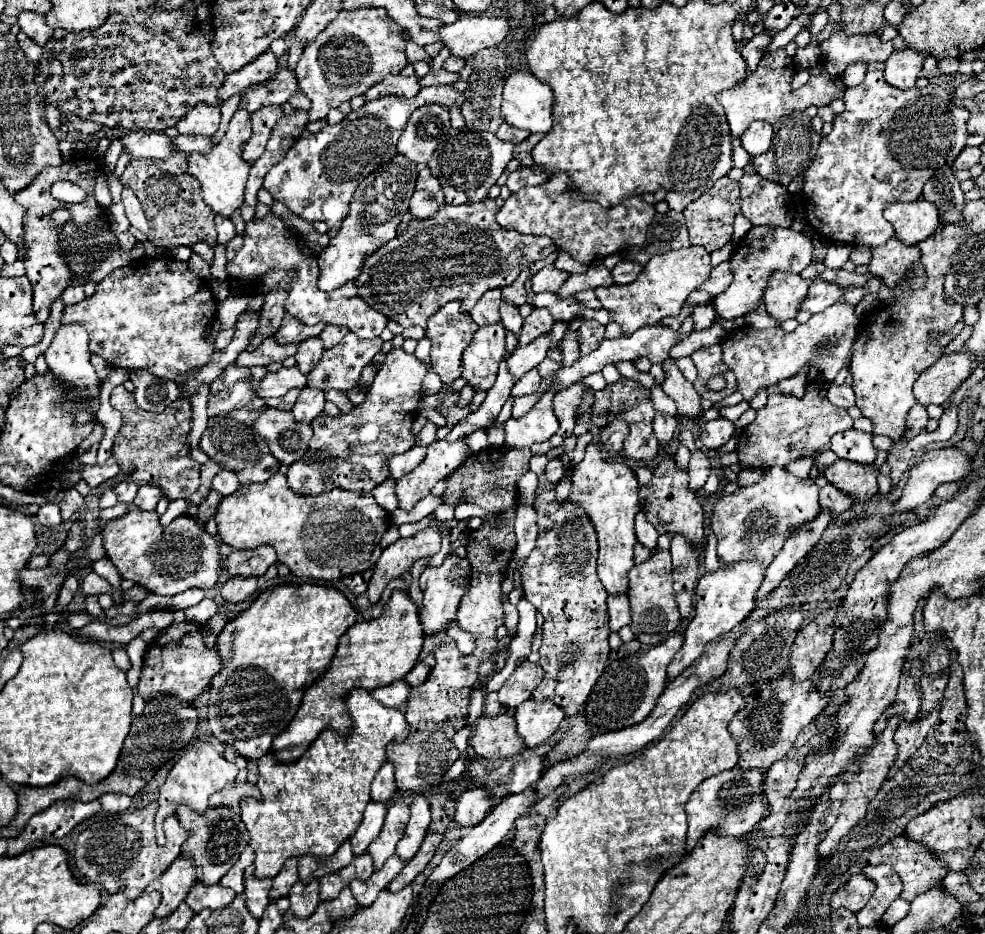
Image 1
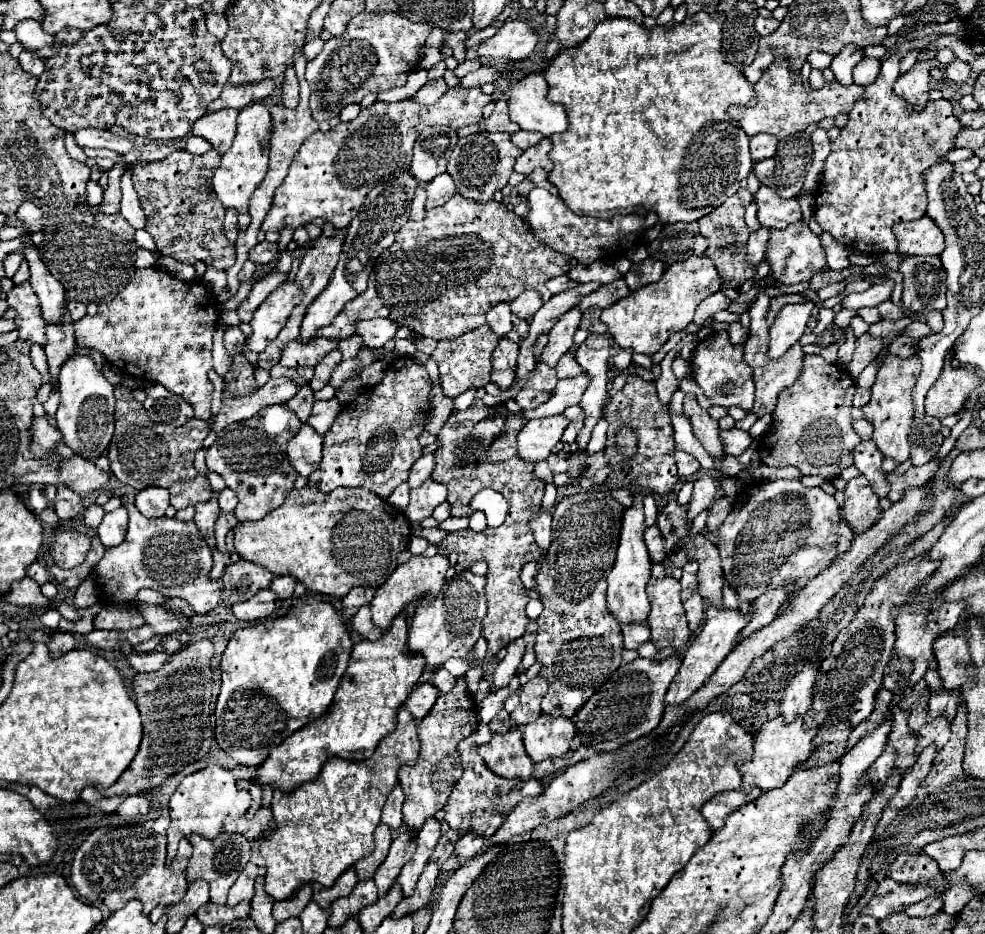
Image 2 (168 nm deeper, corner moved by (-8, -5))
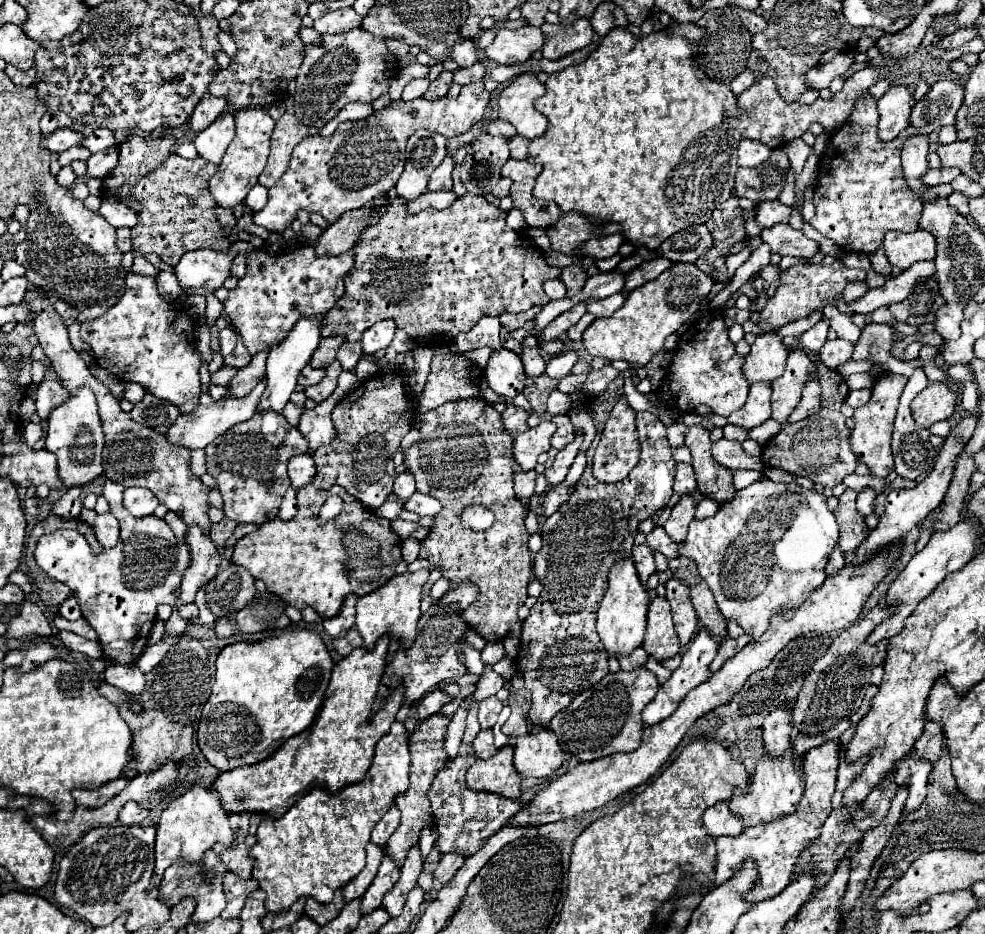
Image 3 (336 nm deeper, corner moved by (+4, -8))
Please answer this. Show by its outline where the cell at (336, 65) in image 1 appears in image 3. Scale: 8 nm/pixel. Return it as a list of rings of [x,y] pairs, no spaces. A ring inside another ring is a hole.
[[[364,29],[338,35],[320,35],[318,45],[306,45],[306,57],[296,77],[296,117],[308,127],[324,127],[334,115],[352,101],[376,101],[388,93],[390,81],[398,73],[396,57],[386,49],[386,41]]]

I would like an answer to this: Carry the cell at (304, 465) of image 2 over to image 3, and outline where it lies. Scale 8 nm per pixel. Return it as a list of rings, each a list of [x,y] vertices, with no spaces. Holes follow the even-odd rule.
[[[298,455],[296,459],[290,459],[288,475],[290,475],[294,491],[312,483],[312,479],[316,475],[316,465],[312,463],[312,457],[310,455]]]

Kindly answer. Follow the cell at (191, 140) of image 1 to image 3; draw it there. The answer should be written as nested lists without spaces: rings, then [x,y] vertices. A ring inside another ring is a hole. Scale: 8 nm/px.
[[[110,147],[110,149],[94,153],[86,161],[86,173],[88,173],[88,177],[102,179],[104,175],[108,175],[108,171],[112,167],[116,167],[116,163],[118,163],[118,151],[116,151],[116,147]]]

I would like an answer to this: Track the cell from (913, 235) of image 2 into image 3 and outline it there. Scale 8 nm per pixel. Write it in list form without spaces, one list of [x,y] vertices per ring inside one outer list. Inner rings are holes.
[[[918,229],[914,233],[900,233],[890,231],[884,237],[884,251],[892,267],[898,267],[900,271],[908,269],[916,261],[934,259],[936,253],[936,239],[932,233]]]

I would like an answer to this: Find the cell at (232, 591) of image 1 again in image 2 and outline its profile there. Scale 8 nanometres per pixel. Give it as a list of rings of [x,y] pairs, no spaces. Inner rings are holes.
[[[264,588],[260,592],[256,592],[250,600],[236,602],[232,606],[232,612],[240,620],[260,620],[260,618],[272,616],[278,608],[278,602],[280,602],[278,596],[272,590]]]

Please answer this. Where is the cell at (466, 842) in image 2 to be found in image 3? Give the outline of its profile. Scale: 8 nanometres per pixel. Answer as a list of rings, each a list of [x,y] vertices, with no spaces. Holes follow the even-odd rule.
[[[442,855],[440,863],[438,863],[436,871],[434,871],[434,877],[438,879],[438,883],[446,885],[456,875],[456,871],[462,867],[462,863],[464,863],[462,855]]]

